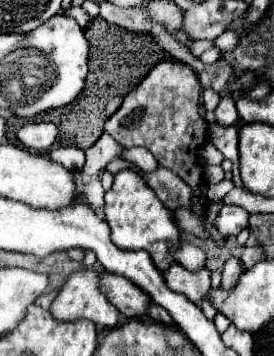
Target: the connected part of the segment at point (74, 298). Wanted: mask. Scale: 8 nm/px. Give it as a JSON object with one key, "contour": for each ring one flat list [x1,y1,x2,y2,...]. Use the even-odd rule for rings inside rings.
{"contour":[[82,266,72,272,62,292,50,306,56,320,78,320,86,318,100,326,116,326,120,320,120,310,108,300,100,288,102,272,98,266]]}

